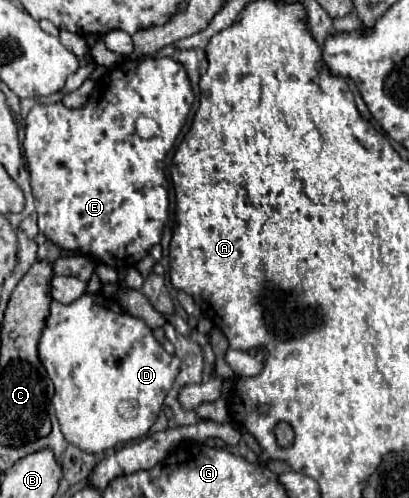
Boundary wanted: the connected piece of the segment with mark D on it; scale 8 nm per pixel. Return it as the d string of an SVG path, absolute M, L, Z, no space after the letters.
M85 294L67 306L51 302L51 312L39 340L39 360L55 384L53 406L65 440L93 454L145 436L155 424L181 368L181 360L163 350L143 320L127 314L115 298L107 298L105 294Z

